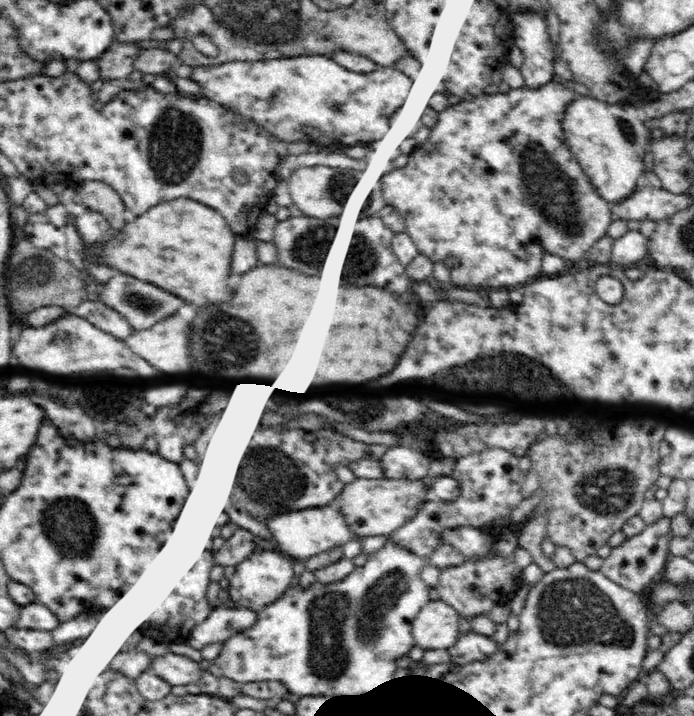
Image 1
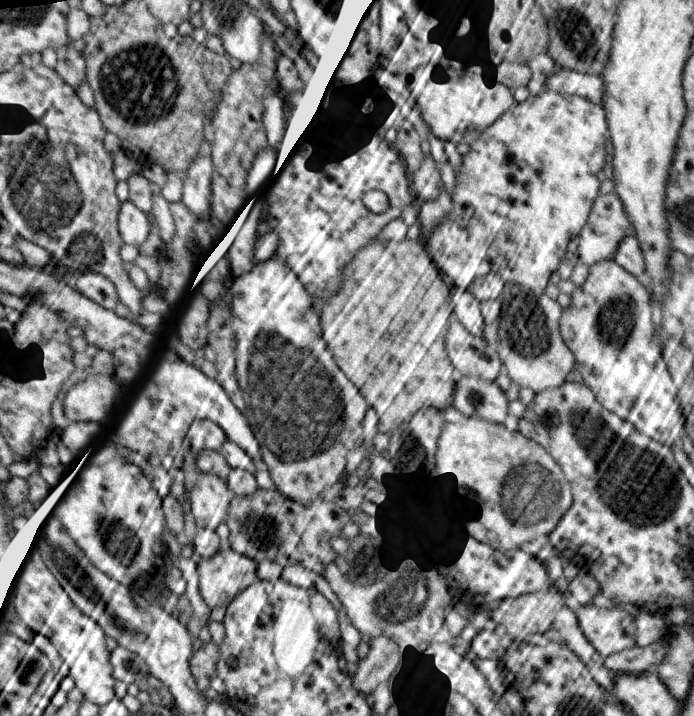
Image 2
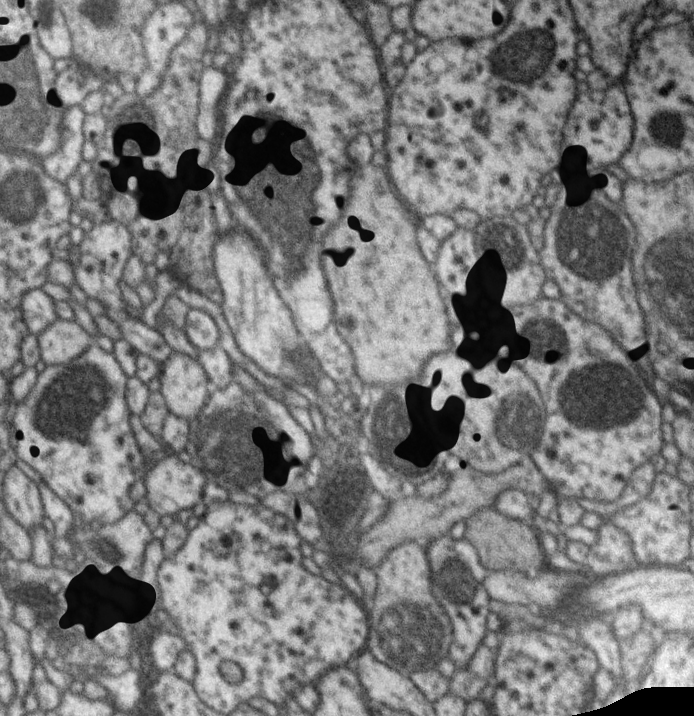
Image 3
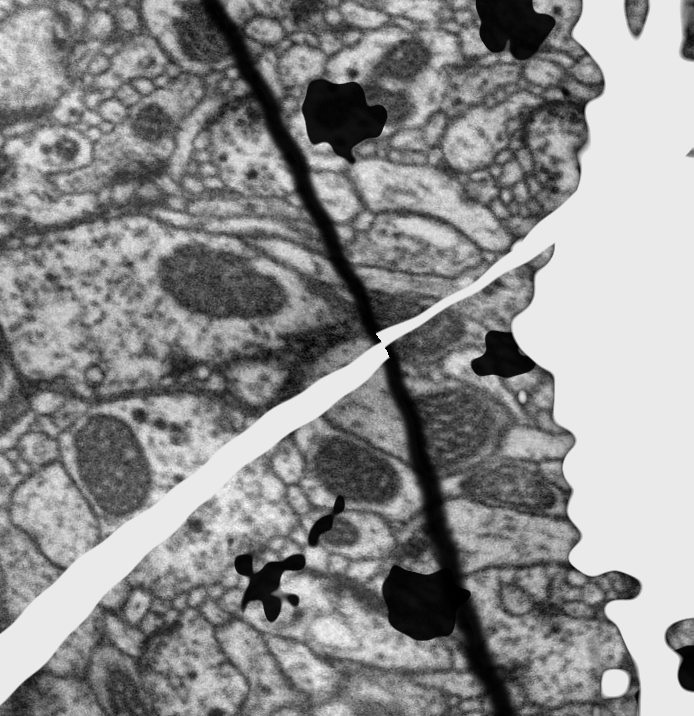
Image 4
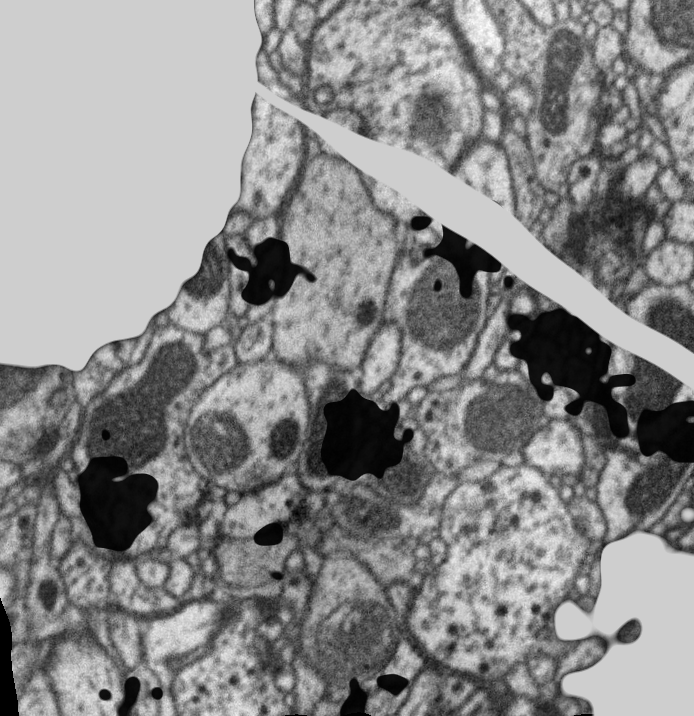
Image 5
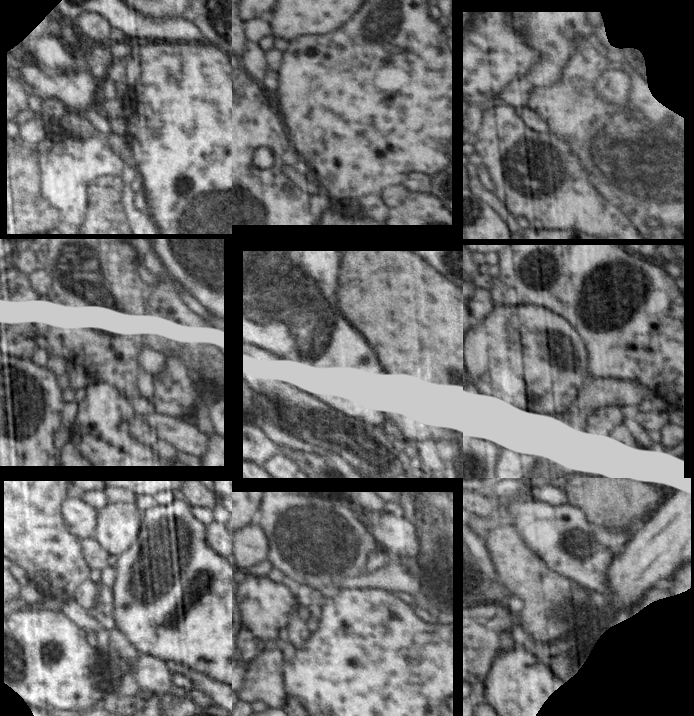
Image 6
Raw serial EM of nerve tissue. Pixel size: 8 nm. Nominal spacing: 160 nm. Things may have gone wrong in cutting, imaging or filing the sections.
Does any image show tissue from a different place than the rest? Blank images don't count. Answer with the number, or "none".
none

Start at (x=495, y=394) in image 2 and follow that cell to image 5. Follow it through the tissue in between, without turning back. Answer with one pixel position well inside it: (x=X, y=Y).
(x=255, y=341)

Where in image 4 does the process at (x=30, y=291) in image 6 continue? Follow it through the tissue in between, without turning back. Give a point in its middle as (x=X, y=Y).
(x=139, y=57)

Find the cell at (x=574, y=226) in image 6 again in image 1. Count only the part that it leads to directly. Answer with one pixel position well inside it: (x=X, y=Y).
(x=309, y=97)

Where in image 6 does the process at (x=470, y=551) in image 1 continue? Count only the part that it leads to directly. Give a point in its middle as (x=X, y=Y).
(x=188, y=438)

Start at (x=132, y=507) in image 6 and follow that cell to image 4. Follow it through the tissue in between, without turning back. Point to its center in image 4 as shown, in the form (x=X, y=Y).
(x=299, y=66)

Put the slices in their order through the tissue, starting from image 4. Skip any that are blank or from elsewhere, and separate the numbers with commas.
4, 1, 6, 3, 5, 2

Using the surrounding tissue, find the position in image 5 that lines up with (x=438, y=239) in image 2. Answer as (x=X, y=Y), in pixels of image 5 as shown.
(x=281, y=148)

